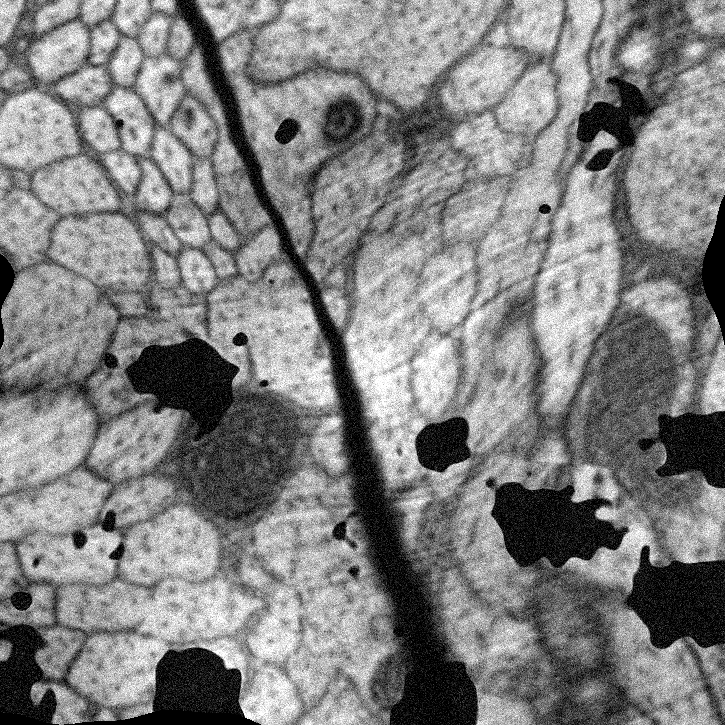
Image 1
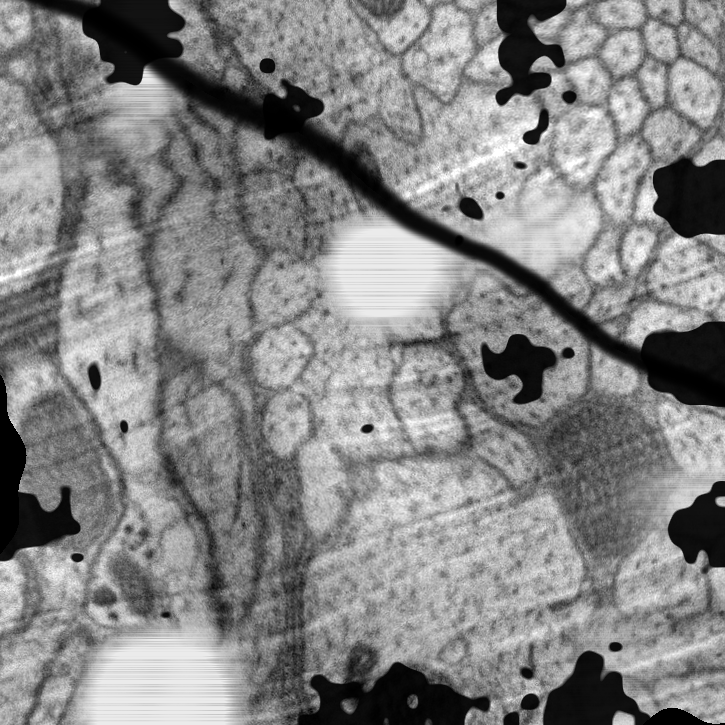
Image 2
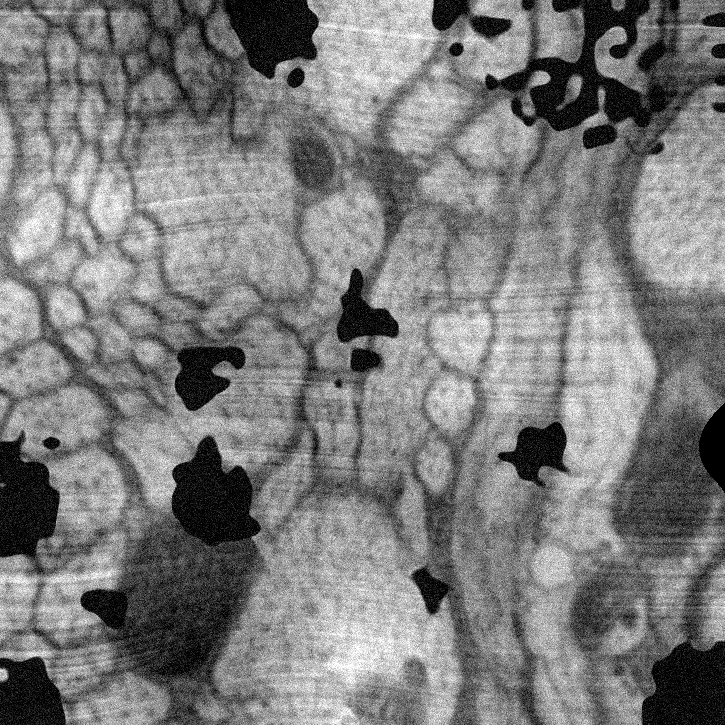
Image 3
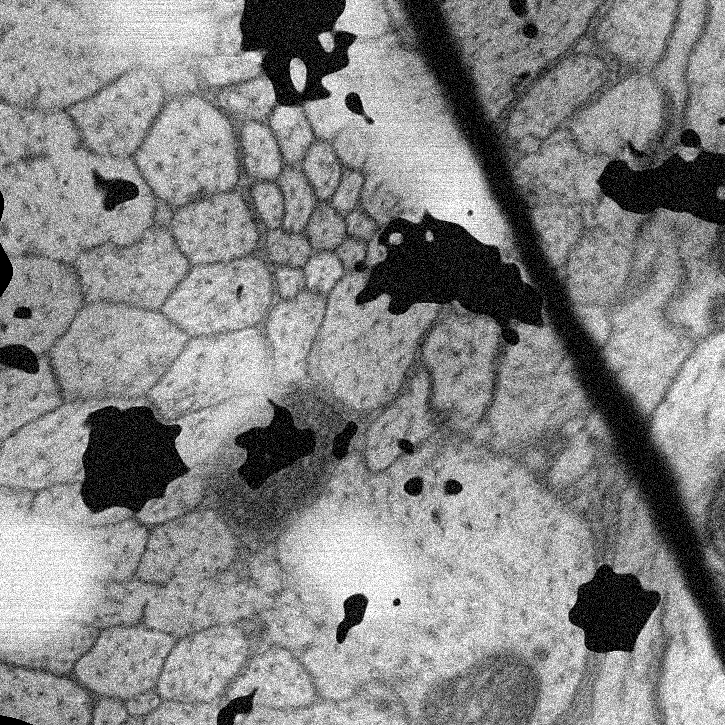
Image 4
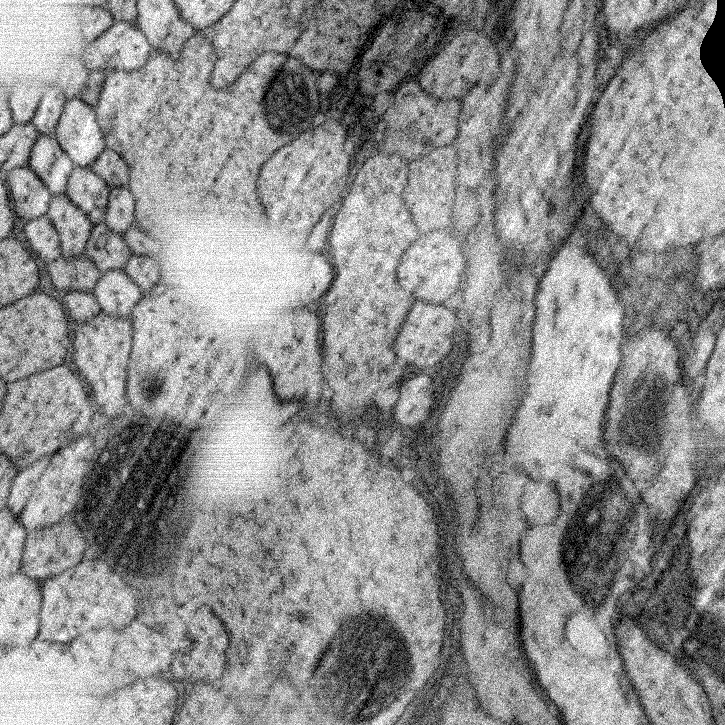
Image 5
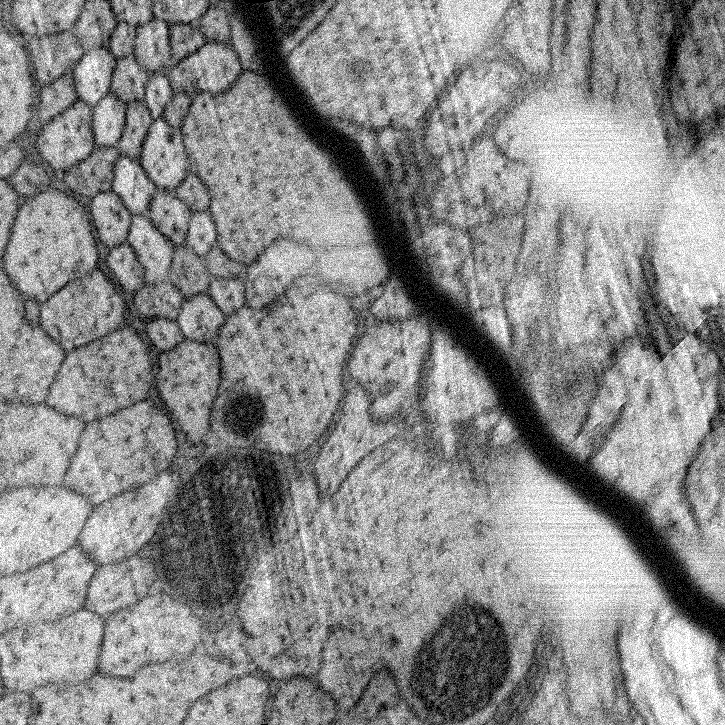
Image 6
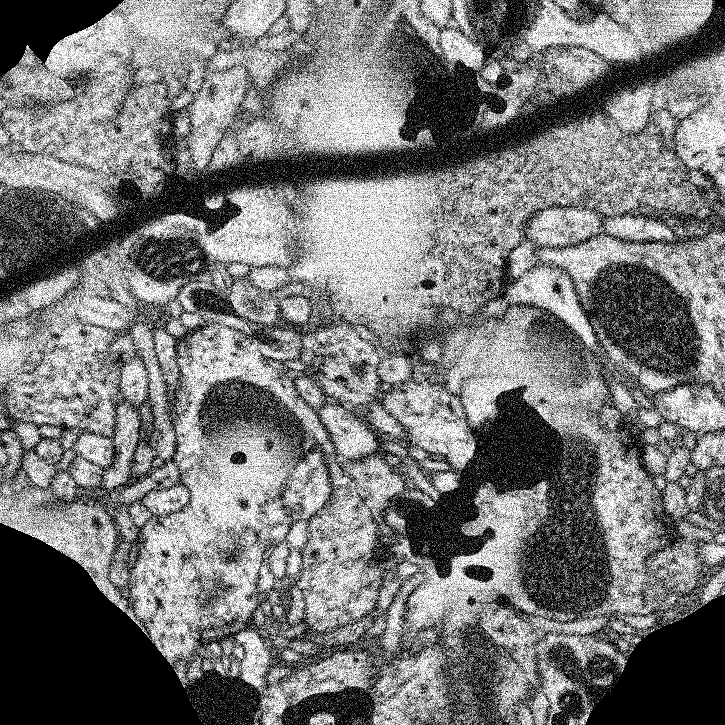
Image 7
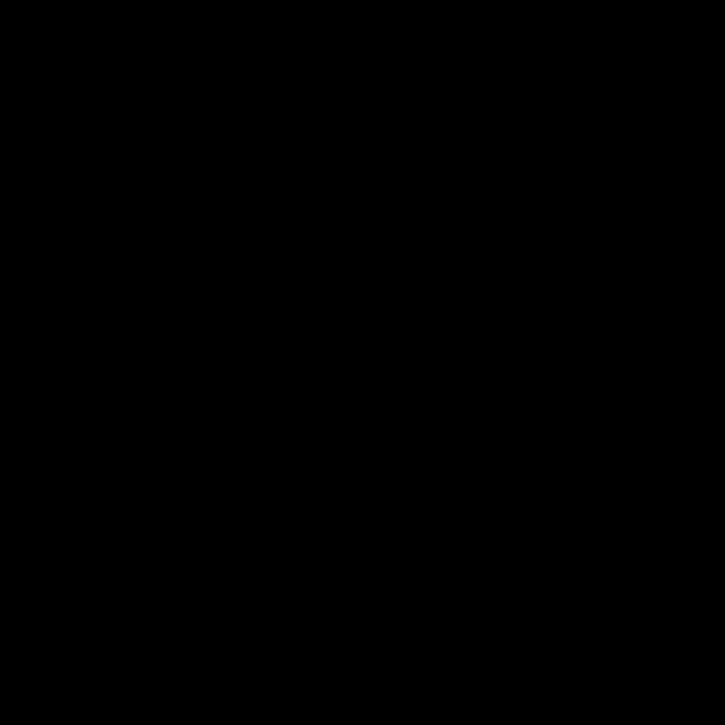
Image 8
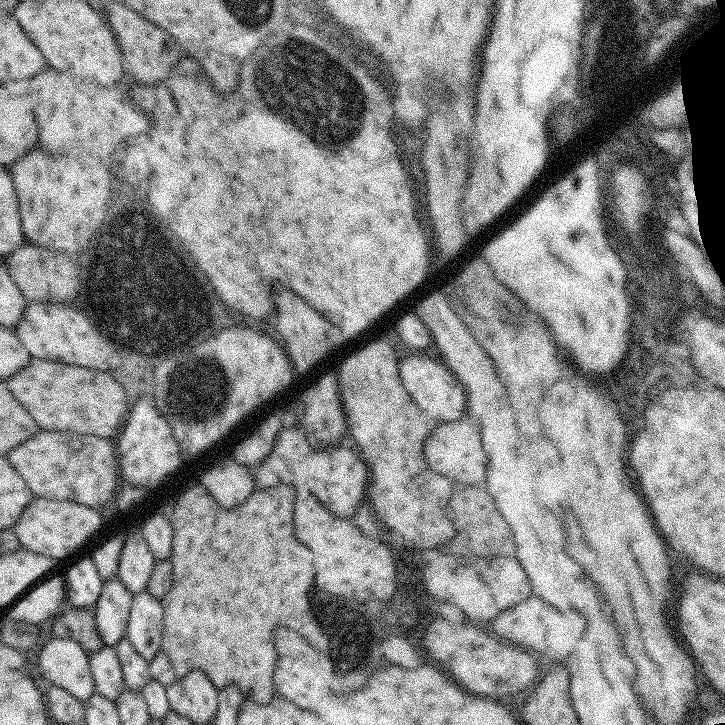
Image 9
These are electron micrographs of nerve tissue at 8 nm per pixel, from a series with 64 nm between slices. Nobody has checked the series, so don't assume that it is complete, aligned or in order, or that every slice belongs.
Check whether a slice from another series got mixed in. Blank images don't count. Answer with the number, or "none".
7

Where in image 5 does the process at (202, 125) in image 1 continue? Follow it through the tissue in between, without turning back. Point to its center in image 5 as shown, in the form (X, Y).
(108, 167)

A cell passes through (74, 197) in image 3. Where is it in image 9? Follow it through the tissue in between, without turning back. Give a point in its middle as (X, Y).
(135, 673)

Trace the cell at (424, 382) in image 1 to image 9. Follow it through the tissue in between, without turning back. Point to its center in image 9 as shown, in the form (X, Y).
(431, 385)

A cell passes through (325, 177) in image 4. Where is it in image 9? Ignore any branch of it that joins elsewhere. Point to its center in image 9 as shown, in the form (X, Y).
(136, 562)

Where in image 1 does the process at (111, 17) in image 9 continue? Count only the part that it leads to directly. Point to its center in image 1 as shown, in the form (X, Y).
(270, 701)

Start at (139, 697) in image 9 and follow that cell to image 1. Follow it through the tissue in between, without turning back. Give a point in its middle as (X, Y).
(130, 12)

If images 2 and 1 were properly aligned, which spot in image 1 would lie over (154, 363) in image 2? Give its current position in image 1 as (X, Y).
(534, 330)

